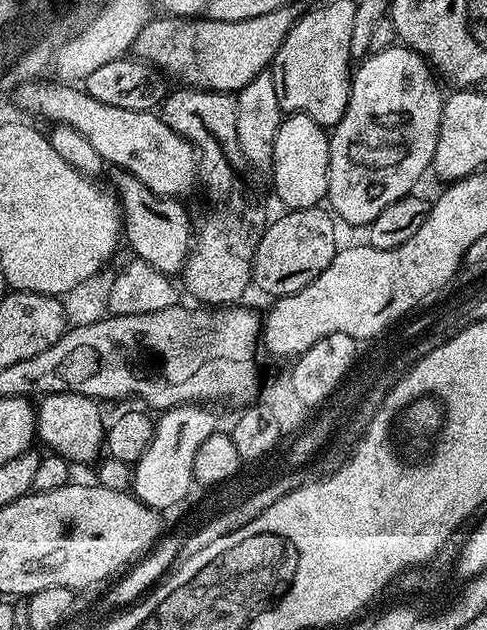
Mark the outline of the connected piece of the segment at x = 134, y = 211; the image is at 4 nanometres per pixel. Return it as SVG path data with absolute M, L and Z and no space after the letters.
M119 170L111 173L112 184L122 213L122 236L132 247L132 256L140 260L142 263L148 263L154 270L167 274L179 273L184 266L184 262L188 257L189 249L192 246L194 235L193 221L188 221L188 214L180 205L179 199L171 196L159 196L154 194L154 190L150 190L150 186L146 186L142 182L138 182L138 178L134 178L134 174L129 172L121 172Z

